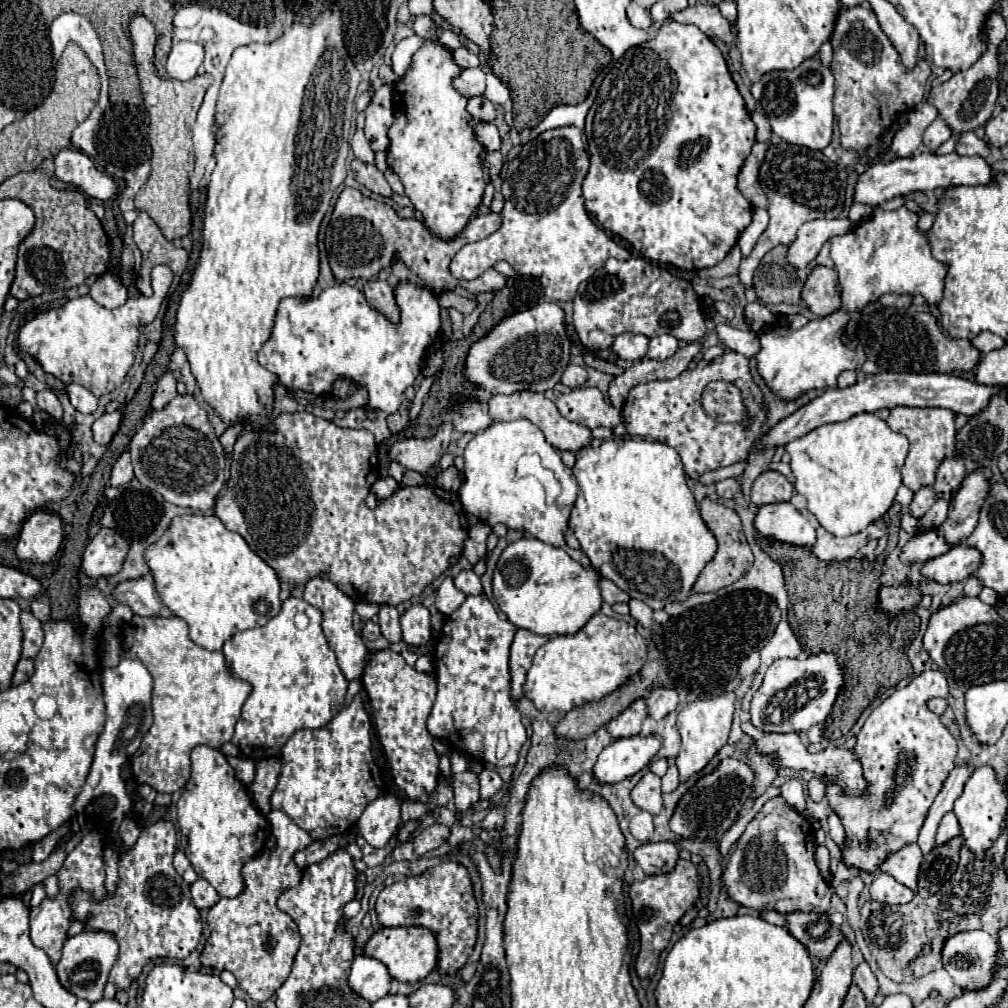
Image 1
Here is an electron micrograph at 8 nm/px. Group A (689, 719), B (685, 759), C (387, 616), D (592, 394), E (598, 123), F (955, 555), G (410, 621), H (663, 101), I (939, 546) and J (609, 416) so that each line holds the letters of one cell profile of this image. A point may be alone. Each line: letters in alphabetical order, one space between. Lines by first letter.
A B
C
D J
E H
F
G
I

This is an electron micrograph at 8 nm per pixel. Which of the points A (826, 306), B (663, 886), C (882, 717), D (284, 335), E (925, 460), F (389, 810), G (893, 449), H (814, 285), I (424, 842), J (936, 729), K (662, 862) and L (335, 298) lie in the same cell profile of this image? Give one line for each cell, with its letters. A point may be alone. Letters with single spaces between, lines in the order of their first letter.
A H
B
C J
D L
E
F
G
I
K

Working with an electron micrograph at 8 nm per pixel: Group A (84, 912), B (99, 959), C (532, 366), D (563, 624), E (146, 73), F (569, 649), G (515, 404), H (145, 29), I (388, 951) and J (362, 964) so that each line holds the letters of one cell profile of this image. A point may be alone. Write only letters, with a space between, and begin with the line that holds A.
A
B
C
D
E H
F
G
I
J

